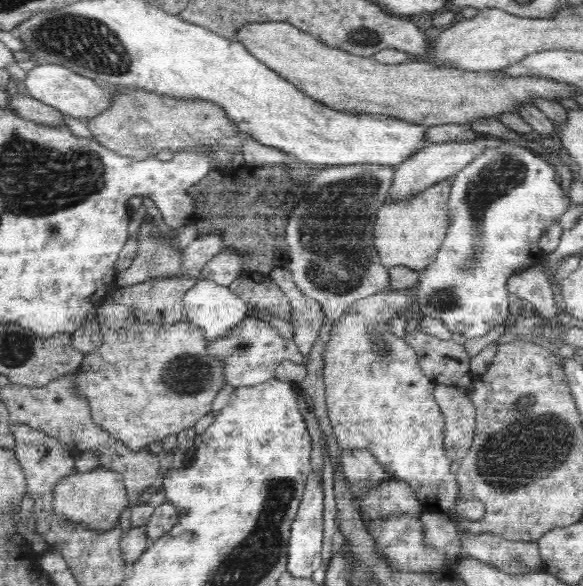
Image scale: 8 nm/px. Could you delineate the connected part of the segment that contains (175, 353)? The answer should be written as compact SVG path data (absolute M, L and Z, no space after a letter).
M107 297L102 301L101 305L97 307L96 316L101 325L102 343L94 351L84 356L82 365L75 372L75 391L87 397L91 409L91 418L98 427L113 434L116 439L124 442L132 451L140 451L147 449L150 443L161 441L161 439L164 439L167 435L178 434L183 429L194 427L195 423L200 418L203 418L206 414L211 412L214 397L216 397L216 394L224 387L224 364L222 364L218 358L214 358L214 356L208 354L208 340L199 327L196 327L196 325L186 319L180 320L178 323L172 325L141 322L134 317L133 311L129 307L114 302L114 299L111 297Z

